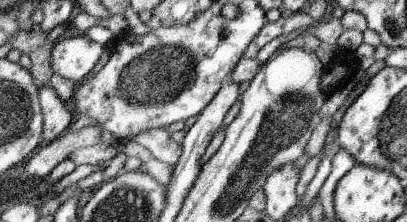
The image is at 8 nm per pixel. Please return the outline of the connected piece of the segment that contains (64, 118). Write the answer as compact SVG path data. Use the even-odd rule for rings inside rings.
M50 85L37 87L37 91L43 121L41 141L47 144L69 129L72 121L75 119L75 114L56 95L56 92Z

